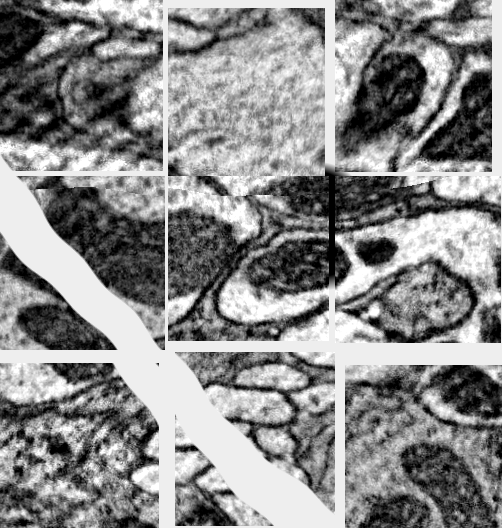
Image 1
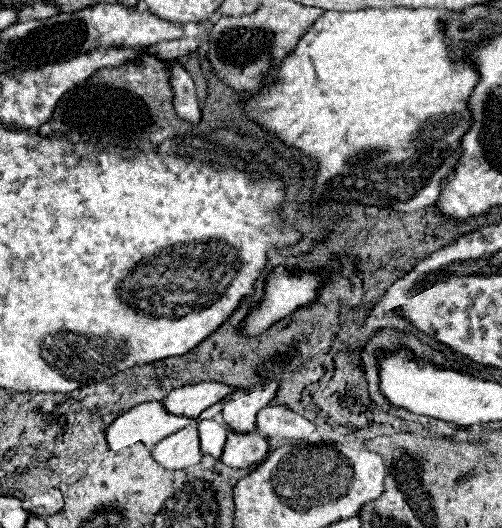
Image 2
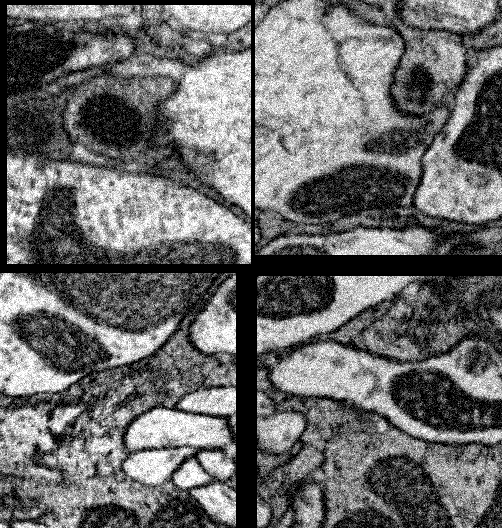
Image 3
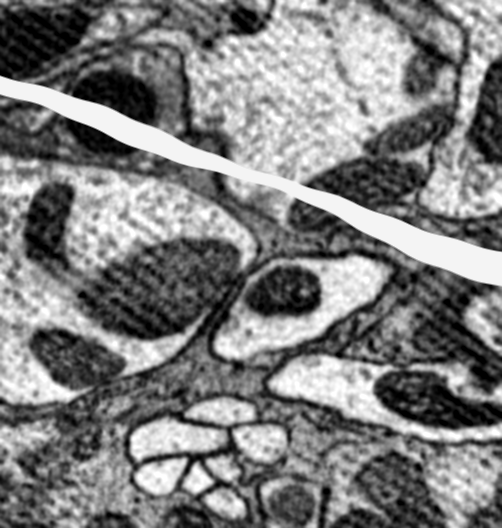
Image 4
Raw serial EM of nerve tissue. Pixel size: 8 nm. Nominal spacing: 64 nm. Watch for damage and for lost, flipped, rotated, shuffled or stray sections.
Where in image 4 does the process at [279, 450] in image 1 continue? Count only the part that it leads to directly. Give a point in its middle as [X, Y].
[224, 467]

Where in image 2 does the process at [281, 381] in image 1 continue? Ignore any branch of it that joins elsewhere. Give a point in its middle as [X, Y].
[190, 402]

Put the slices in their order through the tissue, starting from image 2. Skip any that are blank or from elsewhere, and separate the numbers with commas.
2, 4, 3, 1

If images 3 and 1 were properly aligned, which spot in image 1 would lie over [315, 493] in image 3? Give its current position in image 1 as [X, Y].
[352, 475]

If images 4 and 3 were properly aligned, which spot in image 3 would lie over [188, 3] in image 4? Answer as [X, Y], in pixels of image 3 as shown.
[186, 30]

